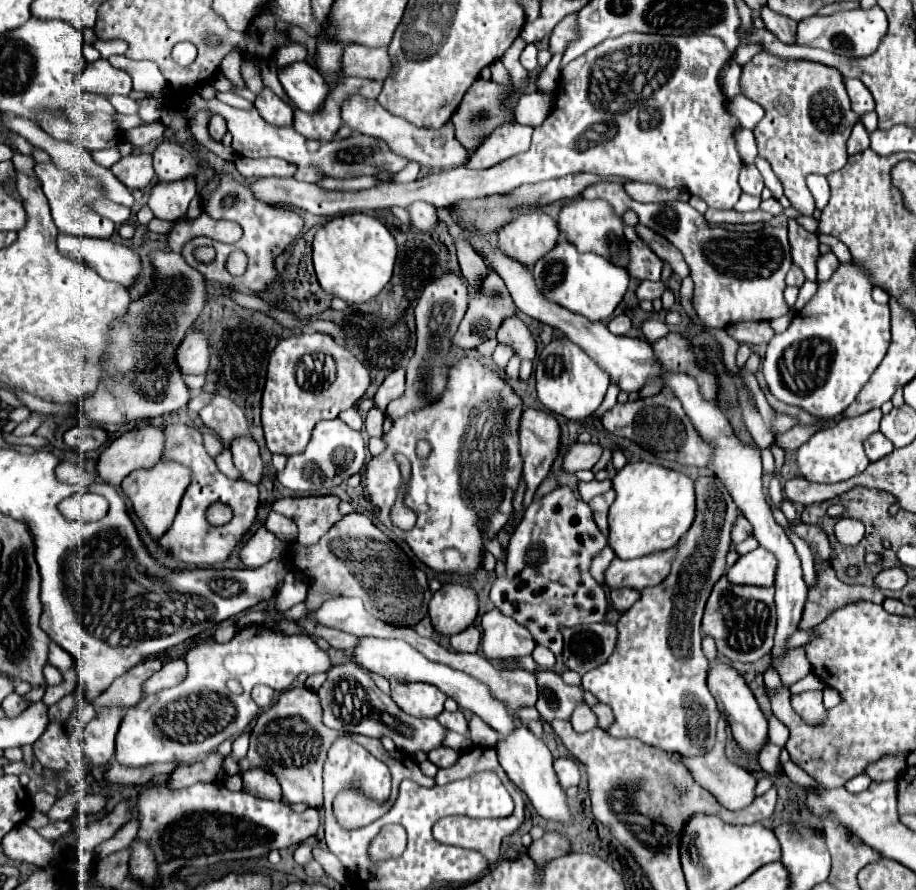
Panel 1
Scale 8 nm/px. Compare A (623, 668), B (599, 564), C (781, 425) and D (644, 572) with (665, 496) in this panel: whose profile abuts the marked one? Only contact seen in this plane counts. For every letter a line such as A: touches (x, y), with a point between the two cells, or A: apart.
A: touches (694, 511)
B: touches (612, 550)
C: apart
D: touches (644, 555)

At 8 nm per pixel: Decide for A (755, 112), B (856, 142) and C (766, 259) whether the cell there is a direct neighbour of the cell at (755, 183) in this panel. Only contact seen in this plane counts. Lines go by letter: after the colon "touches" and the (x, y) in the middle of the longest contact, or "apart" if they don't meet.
A: apart
B: apart
C: apart

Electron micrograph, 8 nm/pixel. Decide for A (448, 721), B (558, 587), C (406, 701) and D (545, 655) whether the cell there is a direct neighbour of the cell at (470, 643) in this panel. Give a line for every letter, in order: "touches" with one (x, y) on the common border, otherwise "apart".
A: apart
B: apart
C: apart
D: apart

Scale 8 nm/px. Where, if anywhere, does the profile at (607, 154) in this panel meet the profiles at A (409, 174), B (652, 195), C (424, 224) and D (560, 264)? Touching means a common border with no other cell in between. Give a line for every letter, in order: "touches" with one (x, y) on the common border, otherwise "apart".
A: touches (403, 182)
B: touches (659, 185)
C: touches (422, 201)
D: apart

